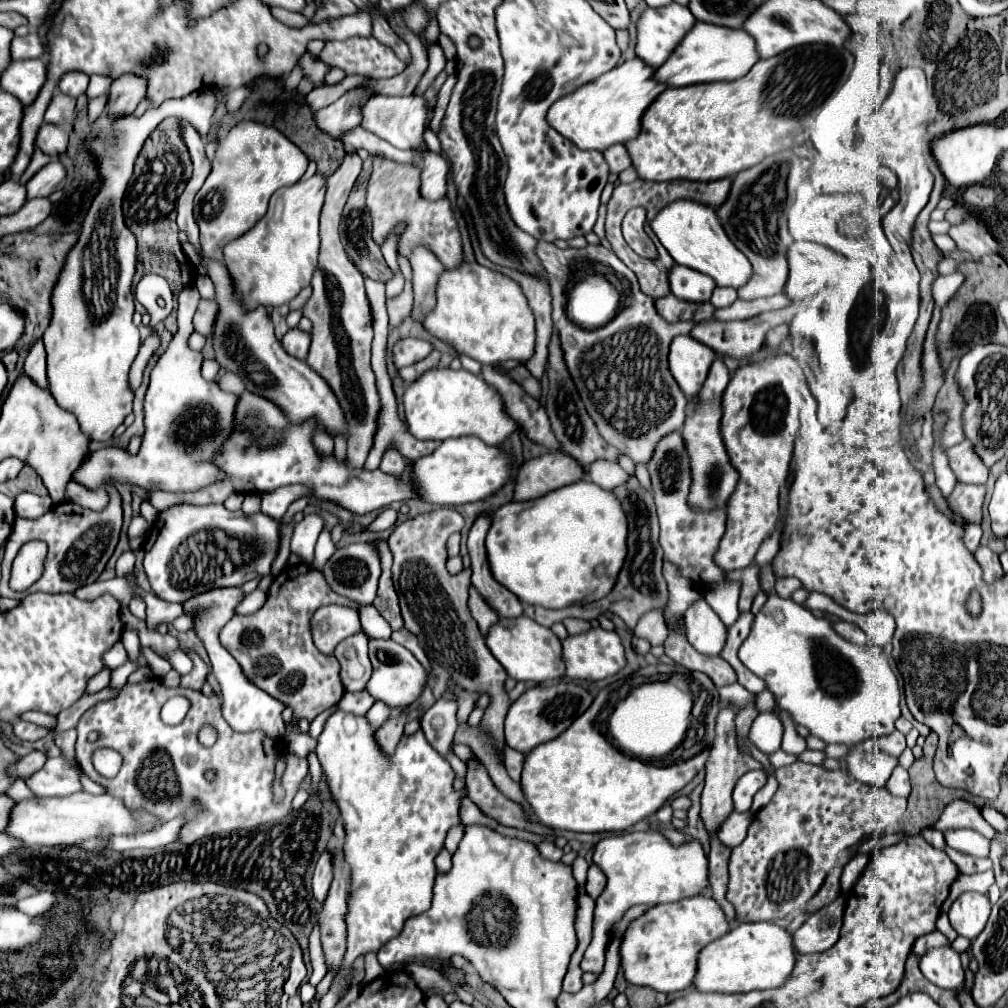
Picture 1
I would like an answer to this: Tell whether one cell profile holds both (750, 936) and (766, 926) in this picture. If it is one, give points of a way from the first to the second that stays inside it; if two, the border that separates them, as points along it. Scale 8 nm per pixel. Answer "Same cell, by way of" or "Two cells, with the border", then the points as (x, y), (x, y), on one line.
Same cell, by way of (746, 939), (763, 948)

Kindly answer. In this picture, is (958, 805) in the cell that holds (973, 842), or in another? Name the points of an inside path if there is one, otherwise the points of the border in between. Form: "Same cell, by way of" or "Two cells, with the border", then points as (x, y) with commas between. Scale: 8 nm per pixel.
Two cells, with the border (943, 832), (945, 831), (945, 828), (975, 829), (976, 831), (979, 831), (981, 834), (984, 834), (986, 836), (986, 839), (989, 840)

